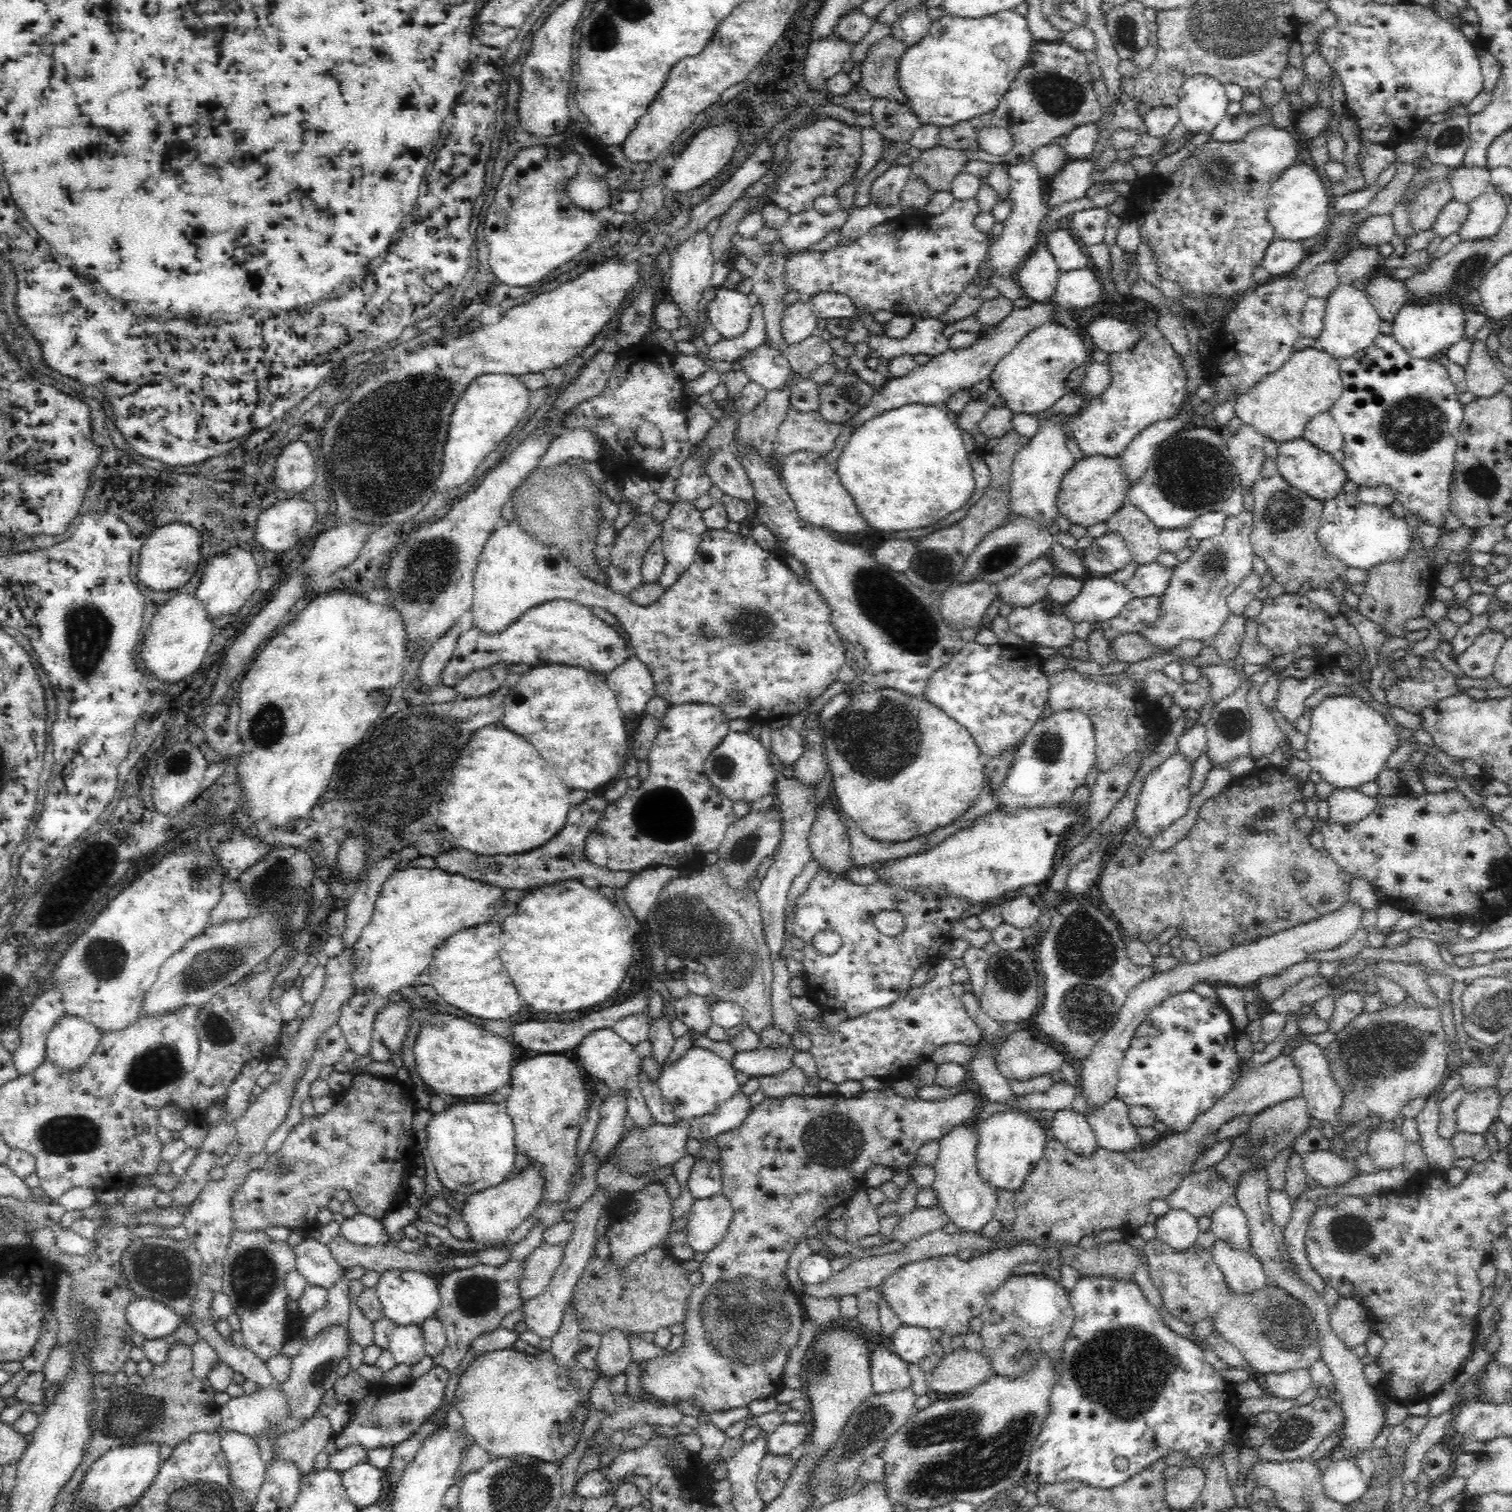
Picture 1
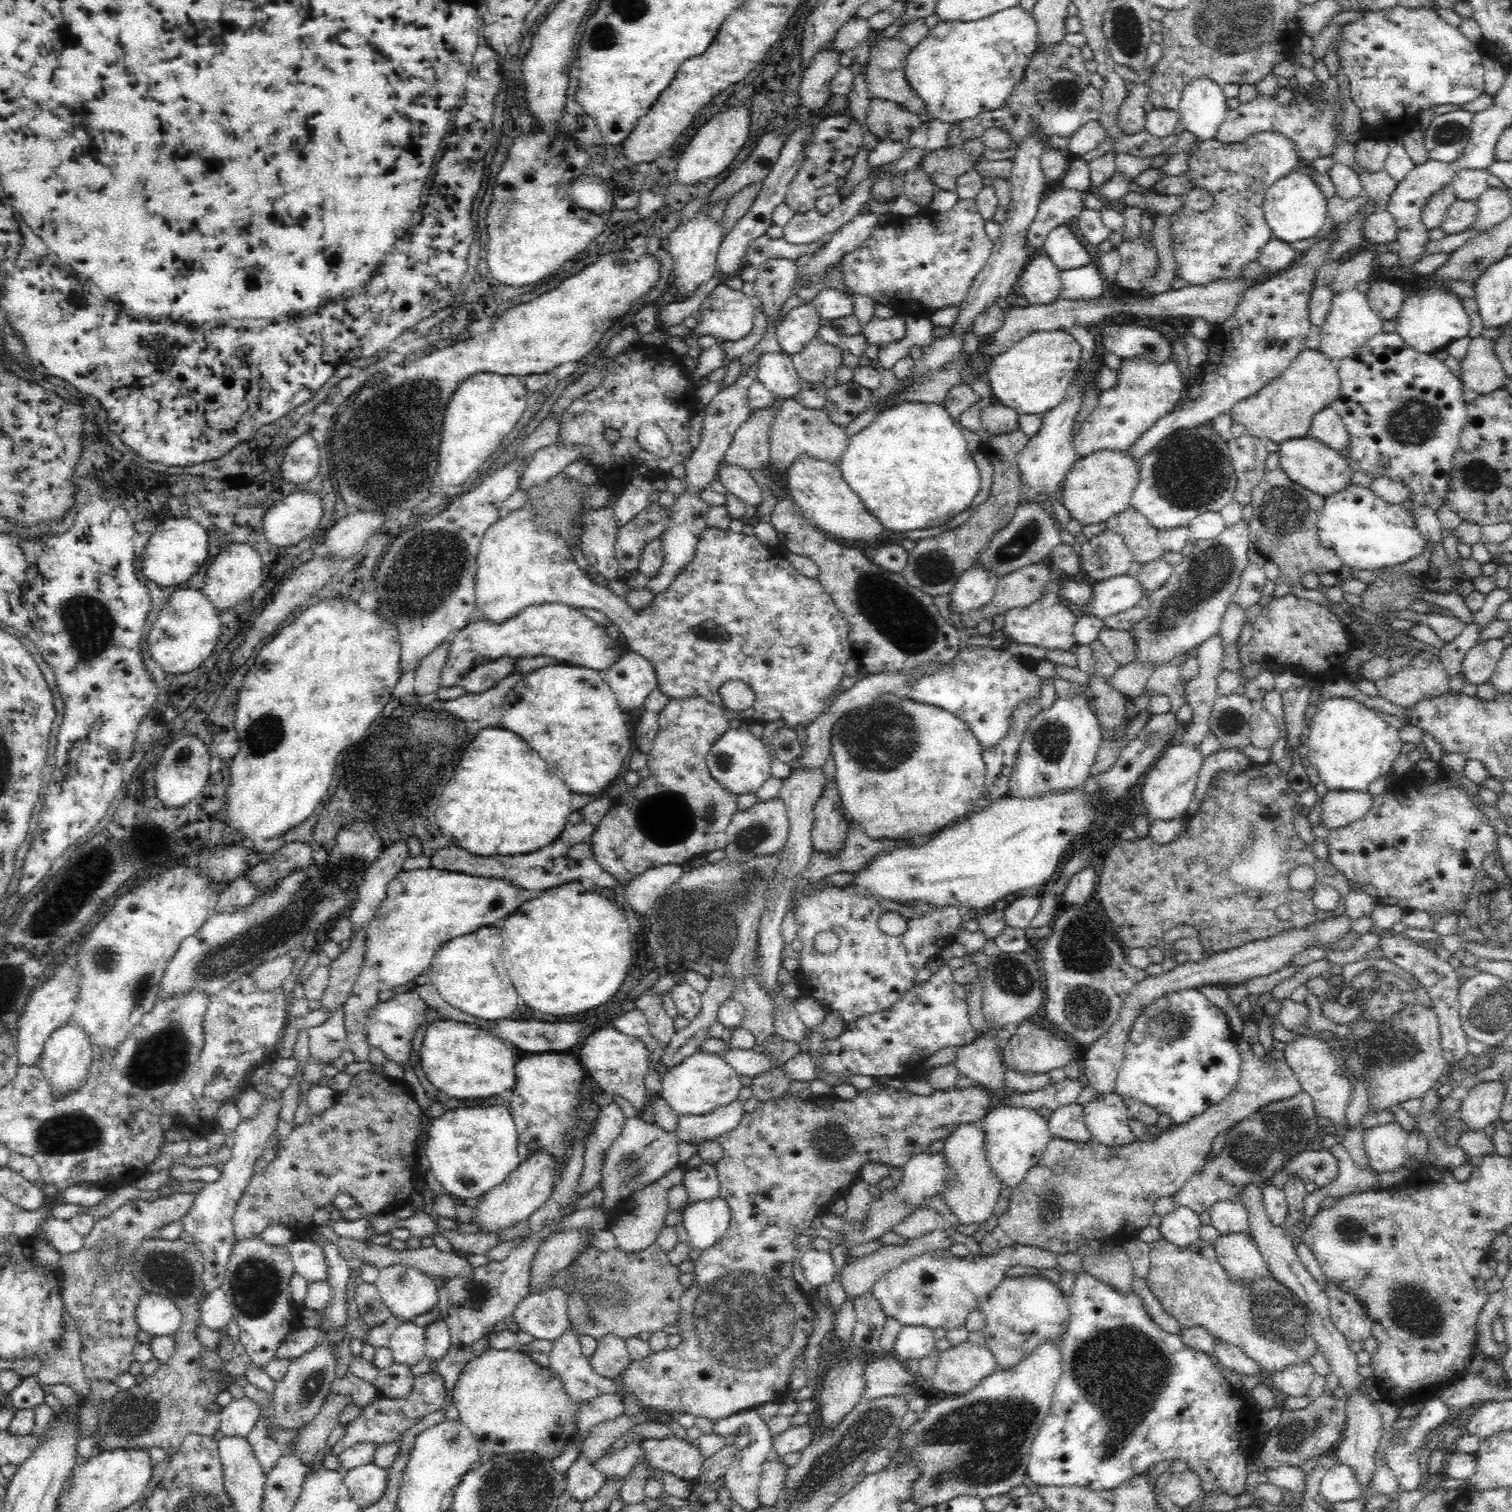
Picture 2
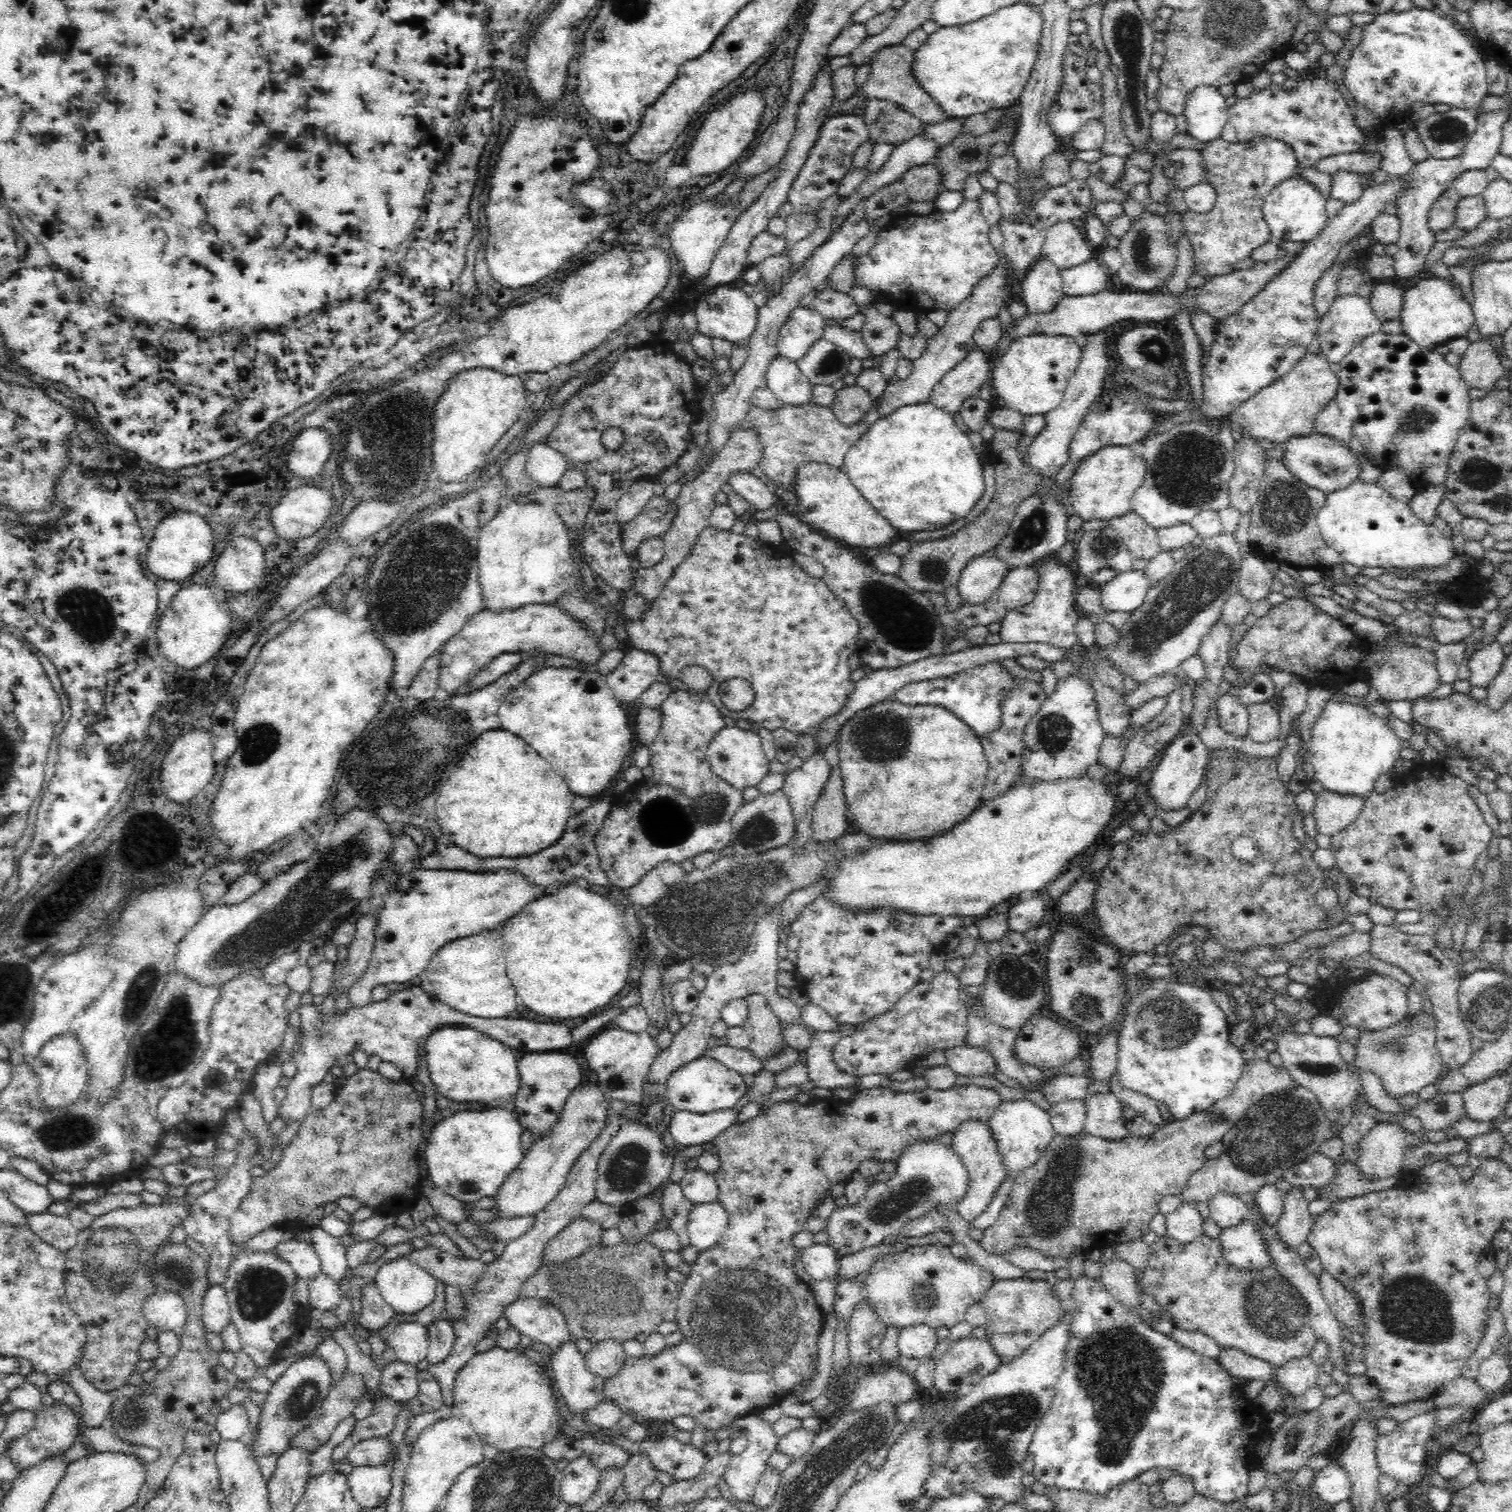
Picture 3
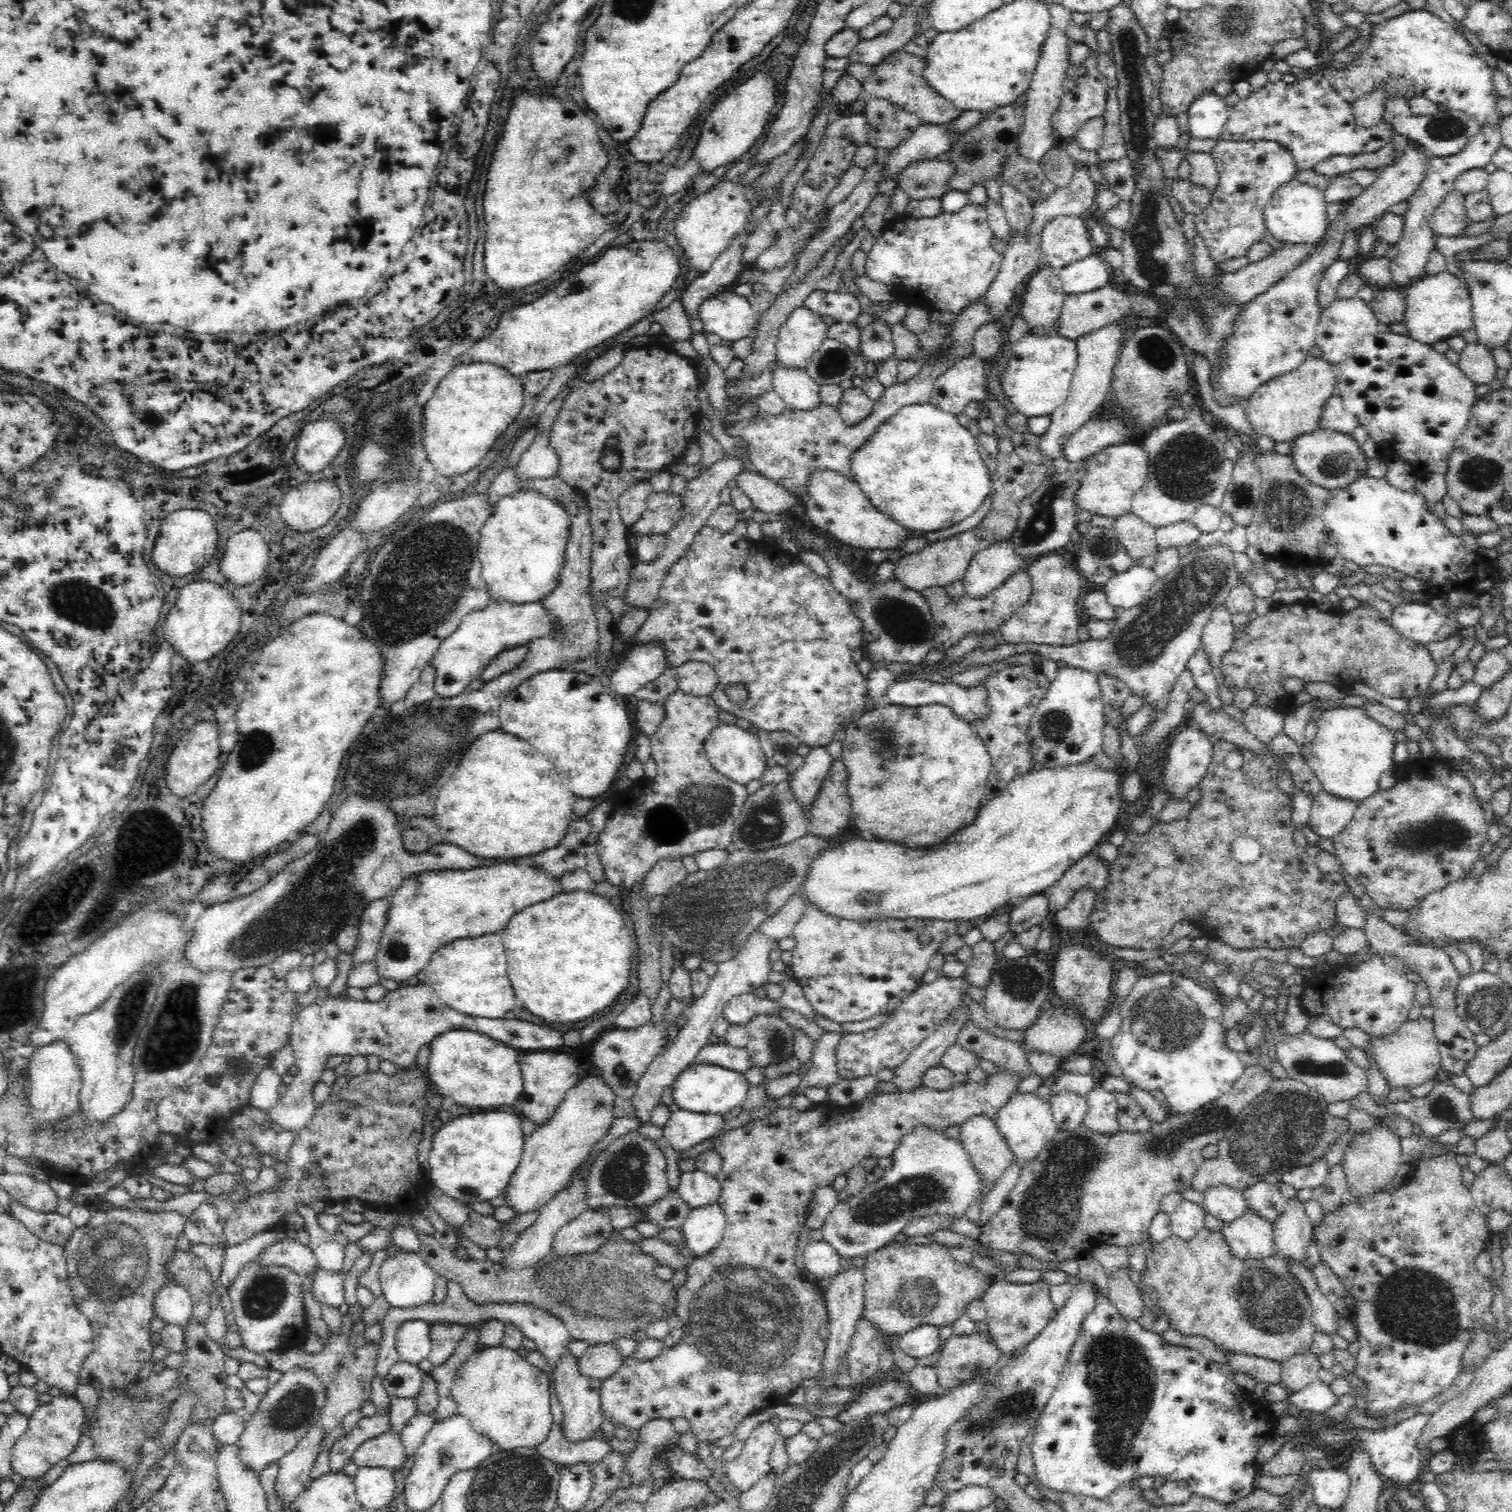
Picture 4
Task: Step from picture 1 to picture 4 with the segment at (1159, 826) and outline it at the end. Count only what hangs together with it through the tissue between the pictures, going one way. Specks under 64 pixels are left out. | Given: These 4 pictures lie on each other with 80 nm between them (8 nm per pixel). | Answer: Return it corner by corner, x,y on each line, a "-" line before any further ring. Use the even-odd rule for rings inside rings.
1190,724
1186,730
1182,730
1172,740
1168,750
1166,764
1162,772
1163,789
1169,792
1172,800
1184,800
1190,790
1196,788
1197,782
1204,778
1213,756
1214,738
1194,724

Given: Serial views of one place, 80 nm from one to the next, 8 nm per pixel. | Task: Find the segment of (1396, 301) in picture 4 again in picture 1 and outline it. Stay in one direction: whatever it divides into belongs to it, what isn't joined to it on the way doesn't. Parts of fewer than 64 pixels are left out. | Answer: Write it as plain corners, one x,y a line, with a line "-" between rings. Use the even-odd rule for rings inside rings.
1388,275
1372,278
1363,286
1367,299
1383,321
1393,322
1400,307
1408,301
1404,282

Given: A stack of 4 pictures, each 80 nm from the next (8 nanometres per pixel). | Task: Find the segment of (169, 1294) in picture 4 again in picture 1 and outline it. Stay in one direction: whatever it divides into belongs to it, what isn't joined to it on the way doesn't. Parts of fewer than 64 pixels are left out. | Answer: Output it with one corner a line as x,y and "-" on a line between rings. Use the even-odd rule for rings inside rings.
144,1297
136,1298
131,1303
126,1319
132,1329
146,1339
164,1338
181,1325
181,1318
172,1308

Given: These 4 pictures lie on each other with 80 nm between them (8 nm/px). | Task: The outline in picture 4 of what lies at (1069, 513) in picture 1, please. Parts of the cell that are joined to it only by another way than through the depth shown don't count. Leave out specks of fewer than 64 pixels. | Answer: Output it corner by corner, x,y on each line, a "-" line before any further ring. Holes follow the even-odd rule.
1130,442
1108,445
1088,458
1088,474
1082,478
1076,503
1092,515
1113,519
1130,513
1132,495
1146,484
1148,466
1148,455
1142,446

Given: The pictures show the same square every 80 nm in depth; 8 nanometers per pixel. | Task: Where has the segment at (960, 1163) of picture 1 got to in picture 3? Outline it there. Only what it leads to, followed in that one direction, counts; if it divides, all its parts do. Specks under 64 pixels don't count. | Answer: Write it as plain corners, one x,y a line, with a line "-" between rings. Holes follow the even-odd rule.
968,1119
964,1121
953,1133
951,1145
963,1159
967,1170
971,1172
970,1188
968,1188
964,1200
958,1204
957,1212
966,1222
972,1223
986,1210
1007,1177
1007,1164
1005,1164
1004,1156
998,1149
998,1141
994,1139
994,1133
988,1125
988,1120

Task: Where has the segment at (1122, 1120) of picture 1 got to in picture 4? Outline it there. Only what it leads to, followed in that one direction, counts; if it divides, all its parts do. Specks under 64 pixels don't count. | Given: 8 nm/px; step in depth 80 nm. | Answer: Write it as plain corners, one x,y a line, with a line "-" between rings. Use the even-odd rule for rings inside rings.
1097,1086
1085,1098
1088,1111
1083,1121
1088,1128
1094,1132
1108,1134
1121,1130
1117,1119
1118,1105
1116,1105
1114,1093

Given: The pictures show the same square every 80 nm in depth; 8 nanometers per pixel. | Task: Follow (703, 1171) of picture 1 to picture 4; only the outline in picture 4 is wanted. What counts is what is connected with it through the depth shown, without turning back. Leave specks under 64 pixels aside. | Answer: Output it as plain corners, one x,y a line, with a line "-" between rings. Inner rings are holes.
702,1170
682,1172
678,1195
690,1209
717,1204
722,1192
722,1185
717,1176

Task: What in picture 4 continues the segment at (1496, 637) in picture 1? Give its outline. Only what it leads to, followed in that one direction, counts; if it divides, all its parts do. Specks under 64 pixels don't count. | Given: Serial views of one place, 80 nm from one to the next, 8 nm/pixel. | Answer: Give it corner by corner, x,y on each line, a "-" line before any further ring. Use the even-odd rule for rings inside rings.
1498,650
1485,652
1483,656
1474,663
1473,682
1482,690
1490,689
1500,683
1510,672
1510,663

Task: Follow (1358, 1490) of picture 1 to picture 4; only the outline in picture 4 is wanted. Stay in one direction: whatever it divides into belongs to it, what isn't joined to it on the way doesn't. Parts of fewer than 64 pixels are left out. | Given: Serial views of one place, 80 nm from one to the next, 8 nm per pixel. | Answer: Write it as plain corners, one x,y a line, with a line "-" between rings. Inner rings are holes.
1343,1468
1311,1471
1309,1480
1312,1483
1314,1503
1320,1510
1341,1509
1351,1487
1349,1476

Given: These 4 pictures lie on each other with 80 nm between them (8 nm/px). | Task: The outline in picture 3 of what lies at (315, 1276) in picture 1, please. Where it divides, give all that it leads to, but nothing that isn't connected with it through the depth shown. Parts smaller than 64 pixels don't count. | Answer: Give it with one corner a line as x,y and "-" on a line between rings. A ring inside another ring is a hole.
294,1238
280,1242
273,1249
277,1260
287,1262
295,1272
297,1278
310,1281
321,1271
321,1264
318,1256
310,1244

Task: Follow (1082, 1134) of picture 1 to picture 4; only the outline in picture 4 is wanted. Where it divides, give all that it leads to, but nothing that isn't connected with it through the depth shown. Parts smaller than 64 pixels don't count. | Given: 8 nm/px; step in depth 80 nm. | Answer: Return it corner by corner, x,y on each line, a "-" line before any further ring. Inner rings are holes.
1059,1090
1050,1098
1054,1122
1059,1129
1074,1130
1088,1111
1084,1096
1072,1090

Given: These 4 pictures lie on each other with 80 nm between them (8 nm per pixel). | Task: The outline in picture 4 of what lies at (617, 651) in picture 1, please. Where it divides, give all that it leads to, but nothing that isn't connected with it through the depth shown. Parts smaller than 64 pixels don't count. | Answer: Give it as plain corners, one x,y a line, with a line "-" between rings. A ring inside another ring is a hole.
494,601
483,610
462,617
458,628
443,638
429,662
434,673
435,696
454,698
464,693
470,682
482,678
484,668
499,652
518,645
528,645
533,638
551,633
551,622
540,602

